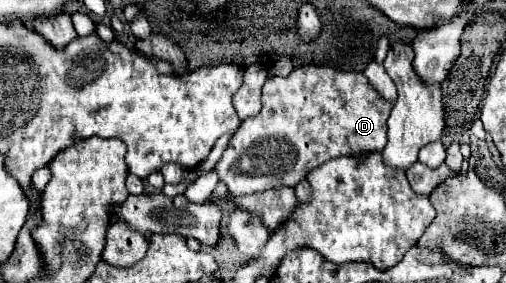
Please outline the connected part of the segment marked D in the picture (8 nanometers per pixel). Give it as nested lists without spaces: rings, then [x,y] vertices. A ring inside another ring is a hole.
[[[302,65],[288,77],[270,77],[262,89],[262,111],[240,123],[214,171],[226,183],[232,197],[260,193],[274,187],[294,187],[314,167],[328,159],[356,155],[360,151],[382,151],[386,145],[386,119],[392,105],[378,97],[362,73],[336,71],[332,67]]]

